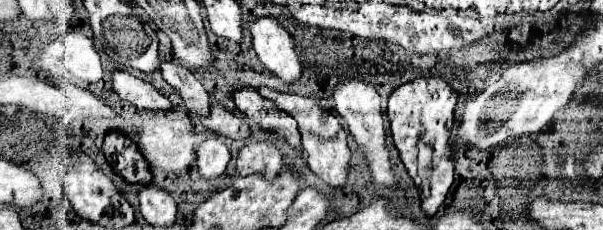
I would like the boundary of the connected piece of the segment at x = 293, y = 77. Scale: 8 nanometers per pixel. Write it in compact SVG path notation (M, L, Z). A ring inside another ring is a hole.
M258 18L250 26L254 38L254 50L260 62L276 78L292 84L300 78L302 68L294 52L292 36L274 18Z

